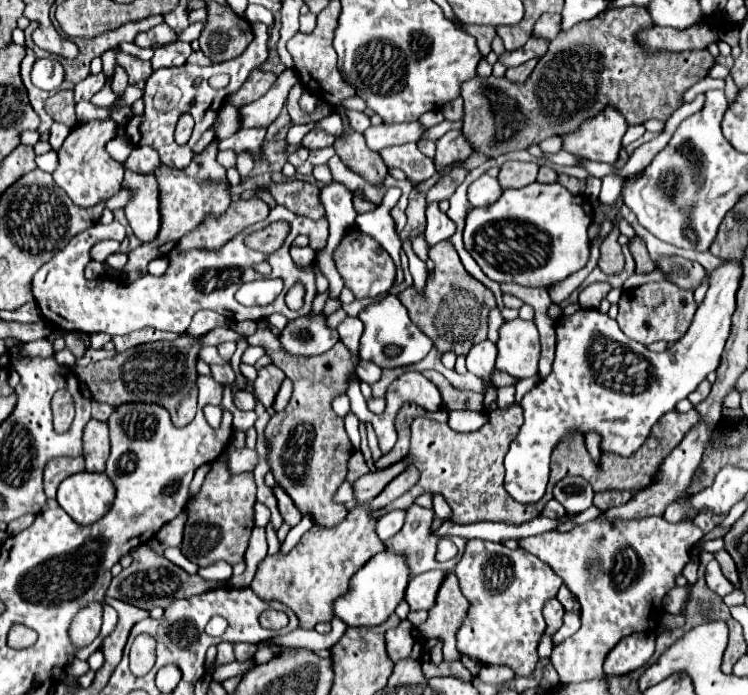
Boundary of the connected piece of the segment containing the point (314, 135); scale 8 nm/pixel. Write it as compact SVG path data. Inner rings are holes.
M311 129L311 131L303 137L303 141L301 141L301 145L303 145L303 147L307 147L307 149L331 147L333 143L335 143L335 137L333 137L333 135L329 135L327 131L321 131L321 129Z

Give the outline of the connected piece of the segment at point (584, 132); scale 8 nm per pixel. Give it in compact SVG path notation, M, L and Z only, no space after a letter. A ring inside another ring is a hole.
M605 109L599 117L583 123L579 131L563 137L563 149L601 163L615 163L621 151L621 139L627 131L625 119L615 109Z

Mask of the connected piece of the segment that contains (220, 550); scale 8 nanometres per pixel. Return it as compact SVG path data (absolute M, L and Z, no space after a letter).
M221 453L219 459L215 459L211 463L211 471L205 475L201 491L195 497L191 497L185 505L185 509L189 513L189 519L187 519L185 529L183 529L181 553L199 567L209 567L209 565L213 565L221 559L231 563L231 565L243 563L243 555L245 555L245 549L249 545L249 535L251 535L251 529L253 529L253 505L255 505L255 479L253 479L253 473L233 475L227 467L225 453Z

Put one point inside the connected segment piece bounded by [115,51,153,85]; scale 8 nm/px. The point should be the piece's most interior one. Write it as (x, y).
(137, 70)

